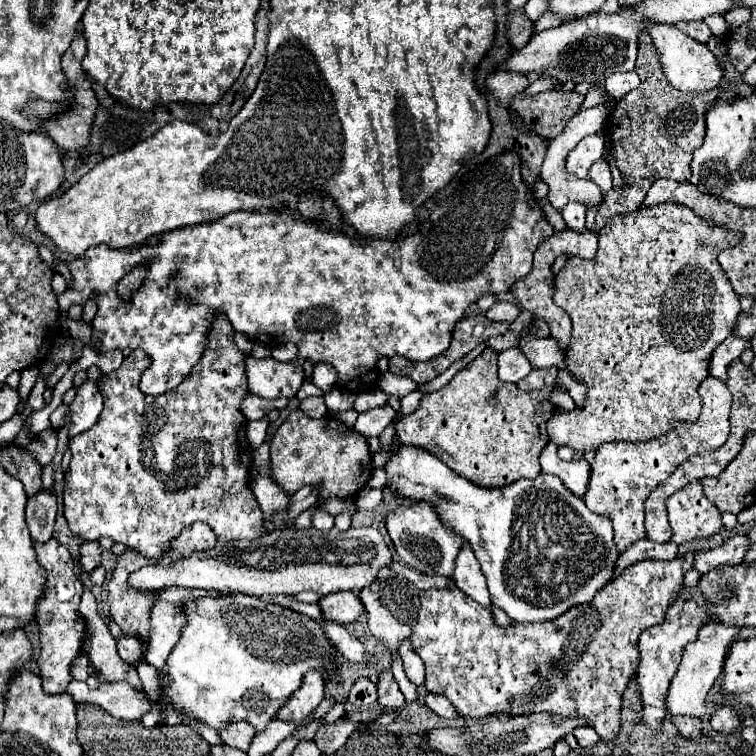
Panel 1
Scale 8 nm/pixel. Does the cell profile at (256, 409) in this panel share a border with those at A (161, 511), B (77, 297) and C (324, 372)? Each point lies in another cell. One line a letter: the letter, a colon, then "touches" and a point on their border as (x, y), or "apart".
A: touches (240, 407)
B: touches (265, 397)
C: apart

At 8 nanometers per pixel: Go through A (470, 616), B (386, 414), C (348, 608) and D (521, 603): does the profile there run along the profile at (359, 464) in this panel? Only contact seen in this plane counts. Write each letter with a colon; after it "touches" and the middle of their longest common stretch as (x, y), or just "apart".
A: apart
B: touches (360, 433)
C: apart
D: touches (369, 477)

